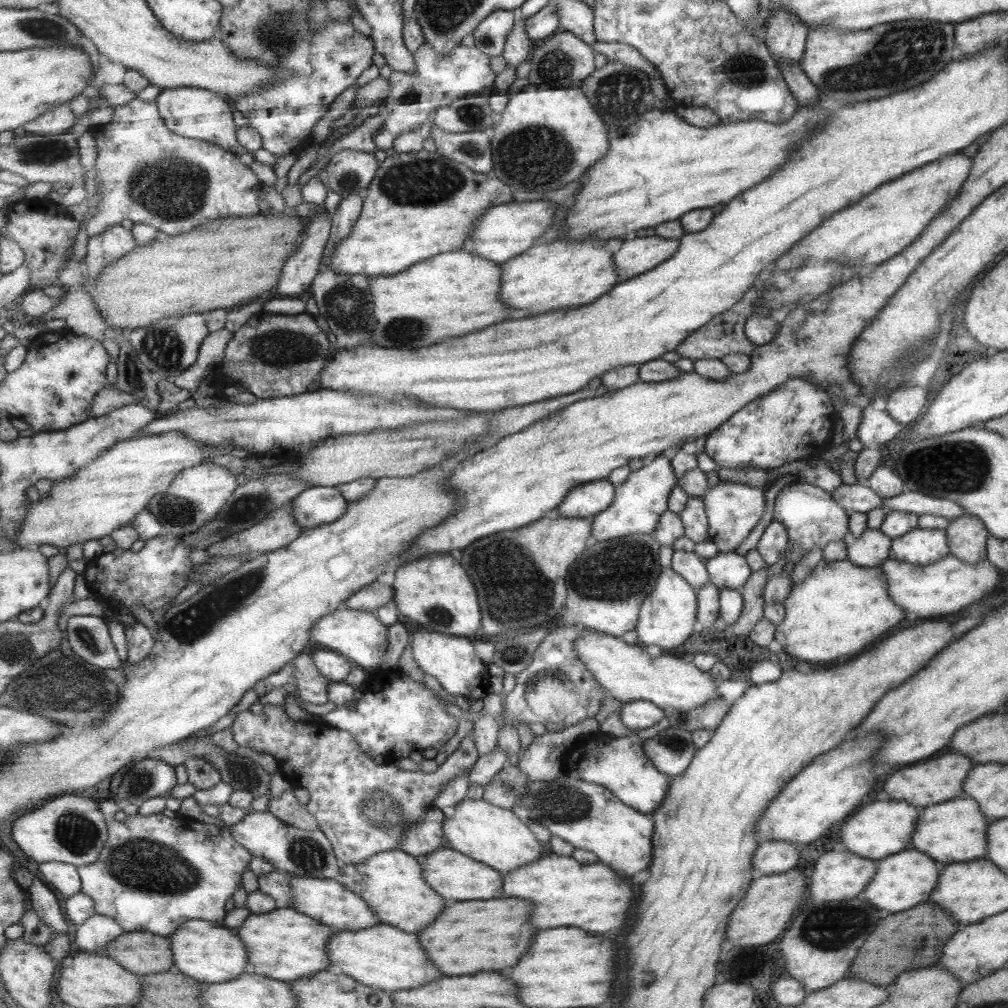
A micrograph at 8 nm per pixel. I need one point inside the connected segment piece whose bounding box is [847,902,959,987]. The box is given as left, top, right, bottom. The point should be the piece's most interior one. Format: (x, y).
(915, 938)

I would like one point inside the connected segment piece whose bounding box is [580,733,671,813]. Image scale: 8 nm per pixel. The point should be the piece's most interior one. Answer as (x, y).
(631, 775)

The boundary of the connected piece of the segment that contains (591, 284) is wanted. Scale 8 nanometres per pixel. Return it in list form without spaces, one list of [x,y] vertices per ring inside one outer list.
[[[545,239],[538,242],[531,247],[530,251],[503,264],[504,294],[502,294],[502,298],[508,306],[516,308],[520,316],[532,317],[586,306],[606,292],[610,292],[620,282],[620,274],[615,264],[615,254],[605,248],[604,242],[600,242],[600,240],[588,240],[588,242],[578,242],[578,244],[574,244],[570,240],[558,240],[552,244],[544,244],[544,242],[552,242],[552,240]]]

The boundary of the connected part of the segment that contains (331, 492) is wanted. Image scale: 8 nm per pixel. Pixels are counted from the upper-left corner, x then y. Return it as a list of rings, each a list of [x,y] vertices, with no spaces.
[[[316,486],[305,490],[294,504],[295,512],[293,514],[299,519],[299,524],[301,524],[305,530],[310,530],[338,522],[340,518],[343,518],[348,513],[352,503],[348,501],[343,490],[340,490],[339,487]]]

